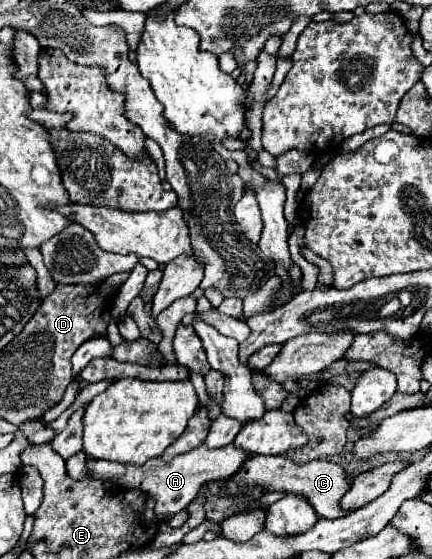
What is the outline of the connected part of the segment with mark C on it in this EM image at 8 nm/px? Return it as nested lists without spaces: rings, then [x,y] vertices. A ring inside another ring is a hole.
[[[254,455],[254,457],[248,457],[248,461],[244,461],[244,465],[240,467],[240,473],[224,481],[224,485],[228,485],[228,493],[236,493],[236,489],[244,493],[244,489],[256,489],[256,485],[260,485],[260,489],[264,491],[282,491],[282,493],[302,495],[308,499],[308,503],[314,507],[314,511],[320,517],[336,519],[336,517],[346,515],[342,513],[338,503],[340,503],[340,497],[350,487],[350,479],[346,477],[344,469],[332,461],[316,459],[316,461],[298,465],[290,461],[286,455]]]

